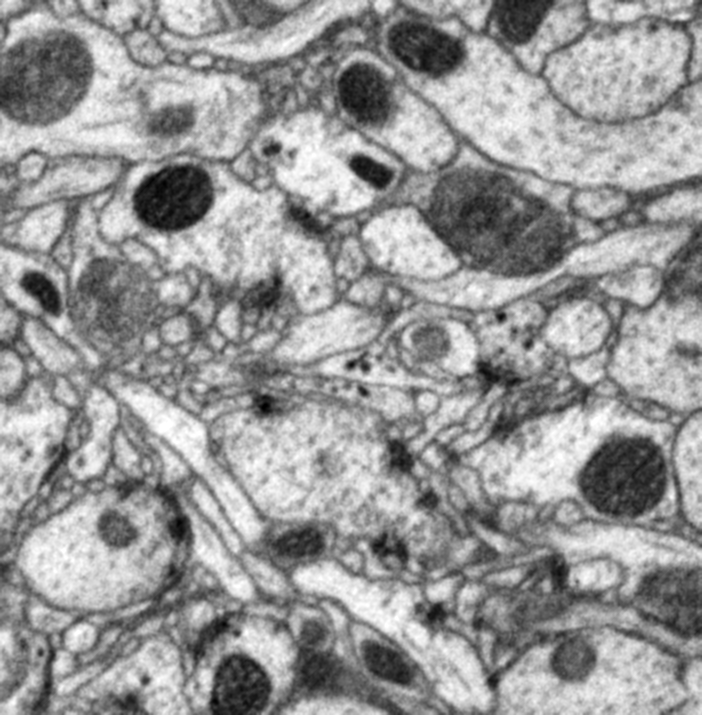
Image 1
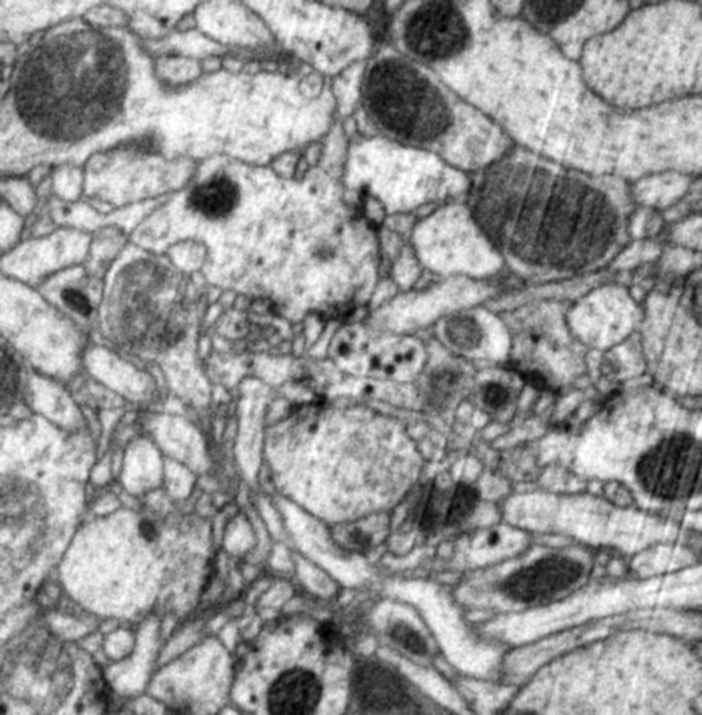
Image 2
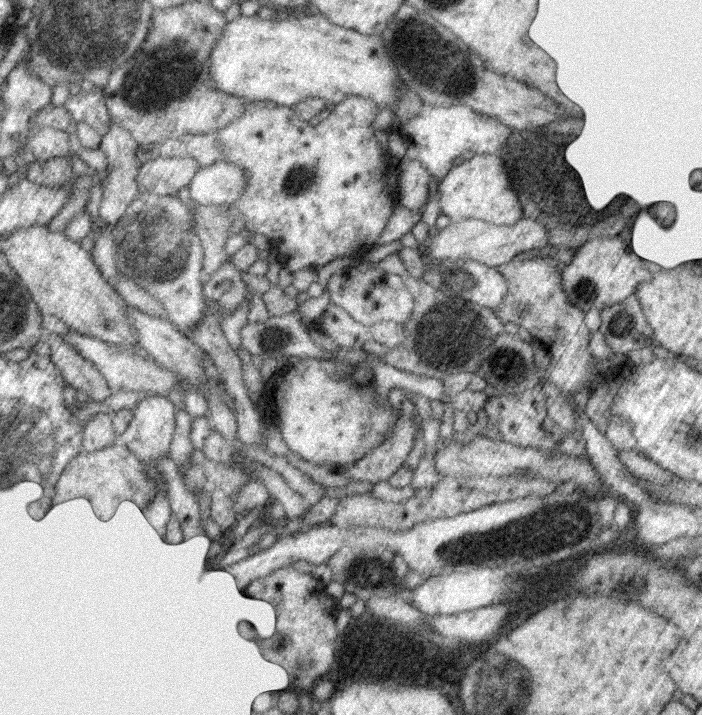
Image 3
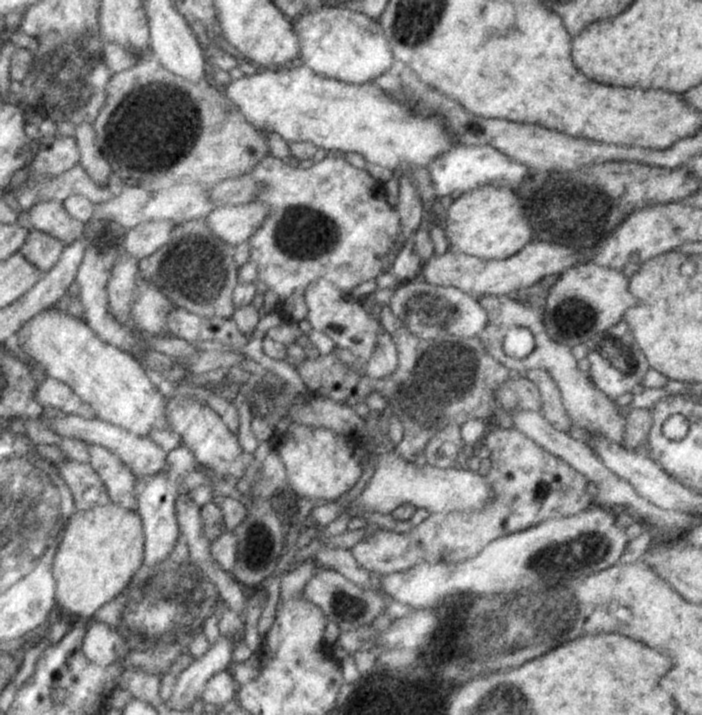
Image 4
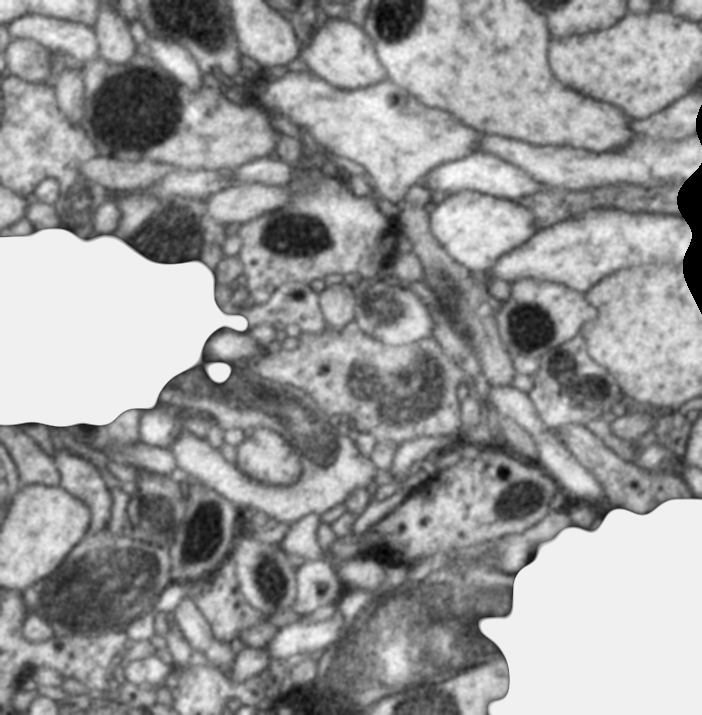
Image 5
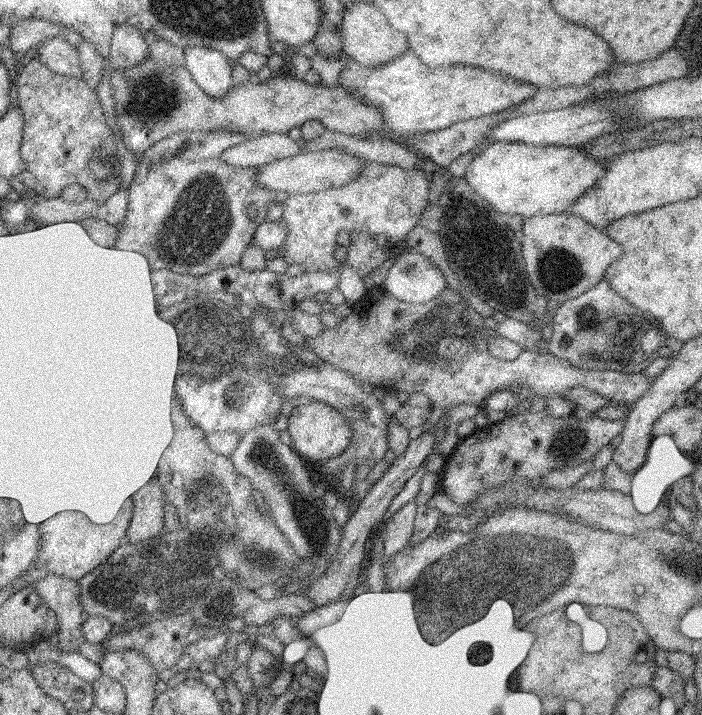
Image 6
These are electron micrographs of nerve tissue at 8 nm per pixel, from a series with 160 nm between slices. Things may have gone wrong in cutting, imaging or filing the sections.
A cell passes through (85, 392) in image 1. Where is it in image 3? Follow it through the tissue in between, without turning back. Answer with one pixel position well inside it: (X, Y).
(149, 435)

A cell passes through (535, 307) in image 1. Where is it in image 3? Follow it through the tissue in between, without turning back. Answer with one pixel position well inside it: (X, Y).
(550, 319)

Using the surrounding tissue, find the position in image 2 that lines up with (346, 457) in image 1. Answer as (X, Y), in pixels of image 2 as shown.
(387, 455)

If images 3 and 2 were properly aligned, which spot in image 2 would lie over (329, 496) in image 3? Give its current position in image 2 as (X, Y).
(335, 550)

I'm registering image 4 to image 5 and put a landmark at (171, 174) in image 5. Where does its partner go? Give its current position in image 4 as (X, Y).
(196, 188)

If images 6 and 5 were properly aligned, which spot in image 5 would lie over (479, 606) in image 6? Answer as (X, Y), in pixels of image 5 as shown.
(415, 648)

